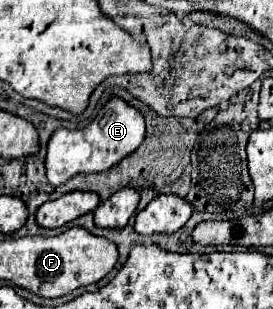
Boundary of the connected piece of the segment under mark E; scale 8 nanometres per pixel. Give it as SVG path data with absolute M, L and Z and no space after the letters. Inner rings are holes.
M113 97L91 125L81 131L57 129L47 145L47 179L51 185L61 185L79 173L103 173L129 157L145 139L143 115L119 97Z

